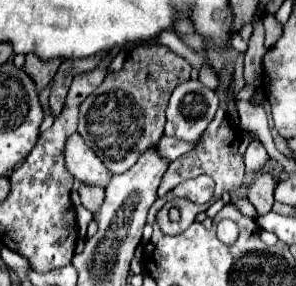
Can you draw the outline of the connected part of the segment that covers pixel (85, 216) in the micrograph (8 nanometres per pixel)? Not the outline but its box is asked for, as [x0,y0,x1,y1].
[75,206,93,238]

